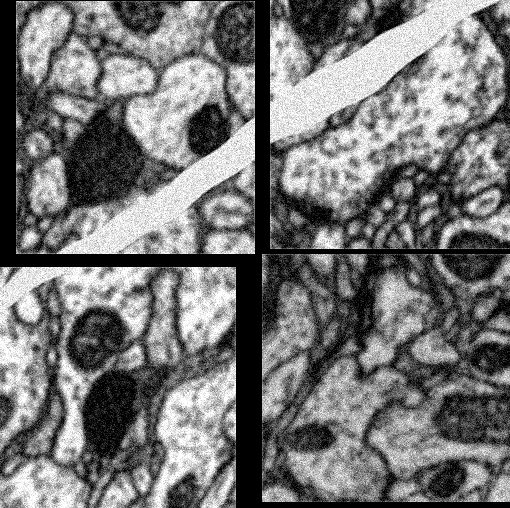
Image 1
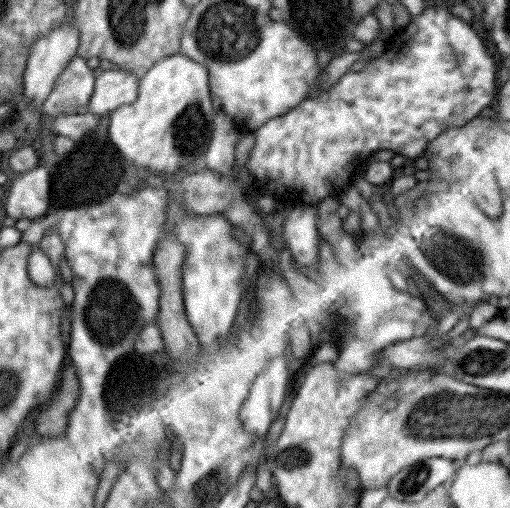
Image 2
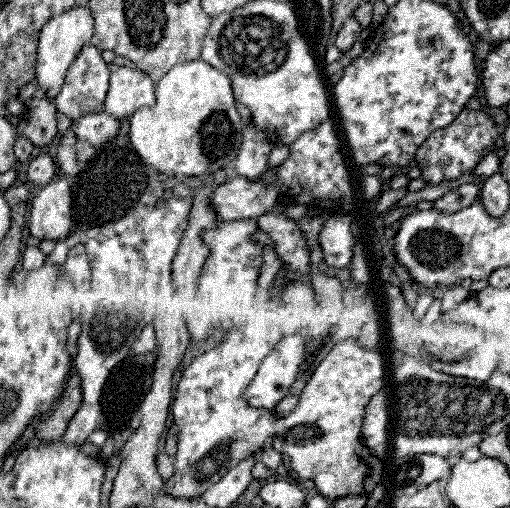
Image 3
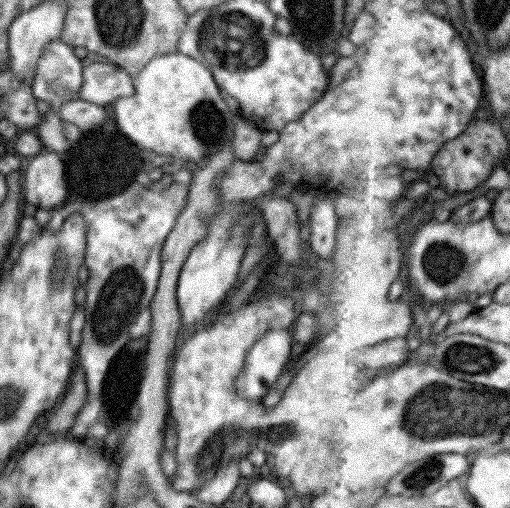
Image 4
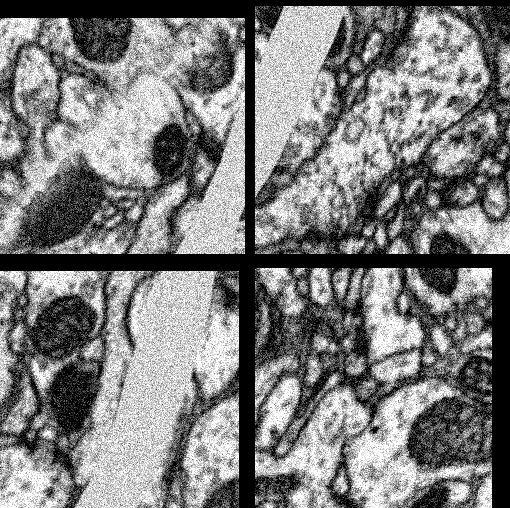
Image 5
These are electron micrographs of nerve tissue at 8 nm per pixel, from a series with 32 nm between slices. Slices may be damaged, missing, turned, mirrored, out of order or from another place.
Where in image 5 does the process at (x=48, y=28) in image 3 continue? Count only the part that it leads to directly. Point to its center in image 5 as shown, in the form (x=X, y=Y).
(x=19, y=26)

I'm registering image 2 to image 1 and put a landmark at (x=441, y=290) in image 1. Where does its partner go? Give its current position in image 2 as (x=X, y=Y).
(x=432, y=296)

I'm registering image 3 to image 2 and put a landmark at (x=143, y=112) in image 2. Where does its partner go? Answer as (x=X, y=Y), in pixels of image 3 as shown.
(x=164, y=117)

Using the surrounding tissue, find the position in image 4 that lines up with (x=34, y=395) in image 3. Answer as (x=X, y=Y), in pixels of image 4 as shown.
(x=39, y=393)

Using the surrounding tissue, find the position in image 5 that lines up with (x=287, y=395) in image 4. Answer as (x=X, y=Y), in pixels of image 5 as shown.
(x=296, y=444)

